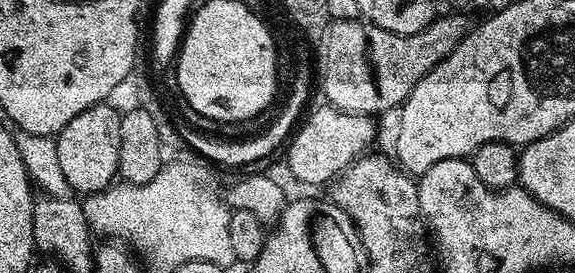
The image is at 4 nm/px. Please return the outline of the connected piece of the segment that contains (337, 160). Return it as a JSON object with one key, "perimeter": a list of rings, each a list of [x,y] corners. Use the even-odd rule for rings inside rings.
{"perimeter":[[[322,105],[319,111],[310,113],[301,120],[289,140],[286,163],[300,182],[326,185],[369,148],[366,146],[374,139],[375,120],[369,115],[344,113],[329,105]]]}

